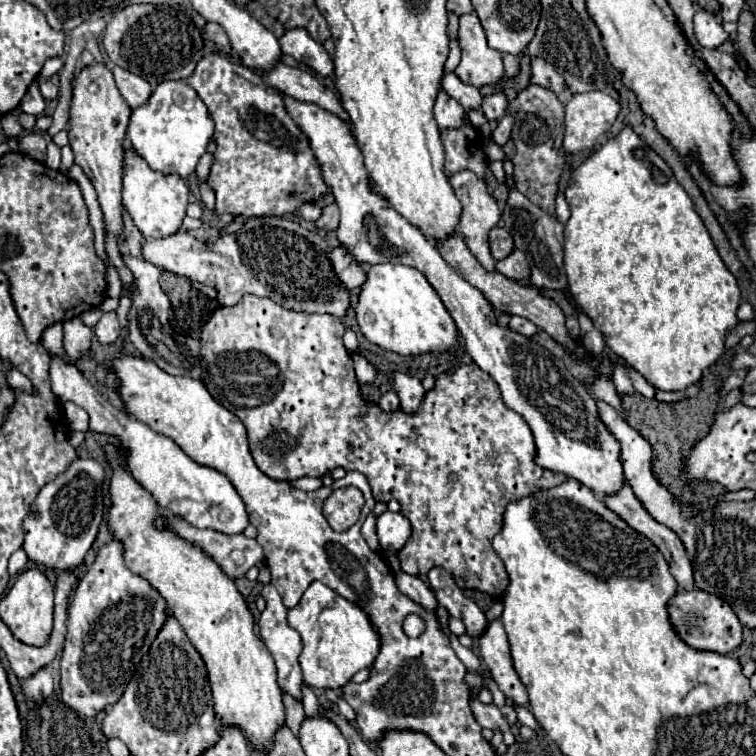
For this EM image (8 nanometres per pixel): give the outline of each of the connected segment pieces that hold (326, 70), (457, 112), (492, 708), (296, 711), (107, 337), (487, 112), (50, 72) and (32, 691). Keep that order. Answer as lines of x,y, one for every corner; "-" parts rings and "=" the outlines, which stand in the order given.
304,28
286,30
286,34
280,38
280,48
284,54
292,56
294,60
310,66
320,76
332,76
334,74
334,62
324,50
324,46
308,36
=
442,90
438,92
436,106
434,106
434,118
440,126
440,130
460,128
464,124
464,114
466,114
466,110
456,100
450,100
450,96
446,96
446,92
442,92
=
476,695
470,696
470,707
476,721
482,728
500,730
502,738
504,738
504,744
506,746
514,744
514,734
510,732
510,726
504,720
498,707
494,704
482,704
=
284,694
284,706
286,706
286,726
294,732
294,736
298,736
300,734
300,726
306,720
304,708
302,708
300,702
296,702
294,698
290,698
286,694
=
104,312
100,322
94,326
94,334
100,340
100,344
116,342
116,338
120,336
120,322
116,312
=
490,94
482,100
480,110
488,118
488,122
498,122
506,114
506,96
504,94
=
60,58
48,60
48,62
44,64
44,68
42,68
42,72
40,72
38,80
40,80
40,82
42,82
42,80
48,80
48,78
50,78
50,76
54,76
60,68
62,68
62,60
60,60
=
40,668
36,674
22,680
22,692
32,700
48,698
52,694
52,686
54,686
54,678
48,668

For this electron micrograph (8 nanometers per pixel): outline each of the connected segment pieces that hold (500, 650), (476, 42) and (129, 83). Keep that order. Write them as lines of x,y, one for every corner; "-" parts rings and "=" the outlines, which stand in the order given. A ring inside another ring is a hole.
500,620
488,622
486,630
476,638
476,642
480,648
482,664
488,668
490,676
506,694
506,698
516,704
528,706
526,690
522,688
522,682
518,680
518,674
514,672
514,666
510,664
510,648
508,648
502,622
=
476,14
460,18
458,42
462,60
454,72
464,84
480,88
484,84
496,84
504,76
502,54
486,44
486,34
=
112,66
112,72
116,78
116,86
118,86
122,98
128,102
130,108
142,106
150,98
152,86
144,78
136,76
136,74
120,68
120,66

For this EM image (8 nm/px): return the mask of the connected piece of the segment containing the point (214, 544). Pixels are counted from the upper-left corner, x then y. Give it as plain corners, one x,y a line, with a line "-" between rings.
158,516
156,522
154,522
154,526
160,528
160,530
170,530
170,532
182,536
184,540
188,540
188,542
200,546
204,552
208,552
208,554
220,564
220,568
224,570
224,574
230,576
232,580
242,578
252,566
258,566
258,568
264,566
264,554
262,554
260,544
258,544
256,540
246,538
244,534
232,534
232,536
226,536
226,534
222,534
222,532
208,530
208,528
200,530
200,528
188,524
186,520
182,520
180,516

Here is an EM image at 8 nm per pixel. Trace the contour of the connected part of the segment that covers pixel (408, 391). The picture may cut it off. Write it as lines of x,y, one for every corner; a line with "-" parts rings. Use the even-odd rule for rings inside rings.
394,374
392,378
392,384
400,396
400,402
402,402
402,410
406,414
416,414
424,396
426,396
426,390
422,388
422,382
418,378
412,378
408,374

